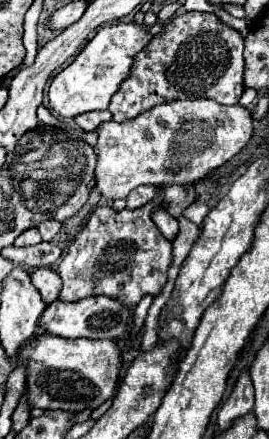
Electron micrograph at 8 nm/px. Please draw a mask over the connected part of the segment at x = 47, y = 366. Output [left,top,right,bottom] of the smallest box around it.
[17,333,123,413]

